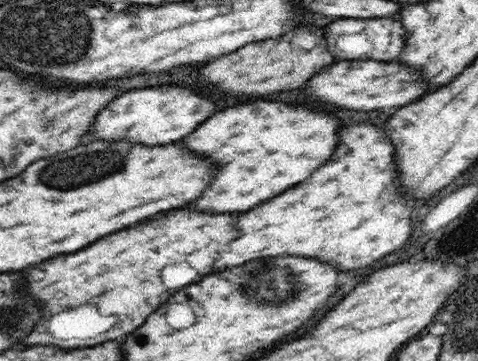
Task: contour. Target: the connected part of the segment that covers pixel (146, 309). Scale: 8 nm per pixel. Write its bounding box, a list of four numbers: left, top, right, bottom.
[25,211,241,341]

